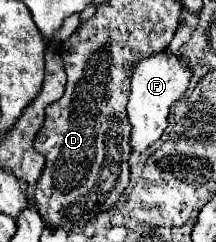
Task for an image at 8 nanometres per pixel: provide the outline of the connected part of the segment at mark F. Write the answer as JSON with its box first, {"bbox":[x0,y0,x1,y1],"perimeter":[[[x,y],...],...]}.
{"bbox":[127,52,191,154],"perimeter":[[[159,52],[153,54],[137,64],[131,76],[131,94],[127,102],[127,118],[131,122],[131,140],[129,146],[133,152],[143,154],[155,140],[161,138],[161,134],[167,128],[167,116],[169,106],[183,96],[187,90],[187,84],[191,80],[191,72],[187,66],[183,66],[177,56]]]}

